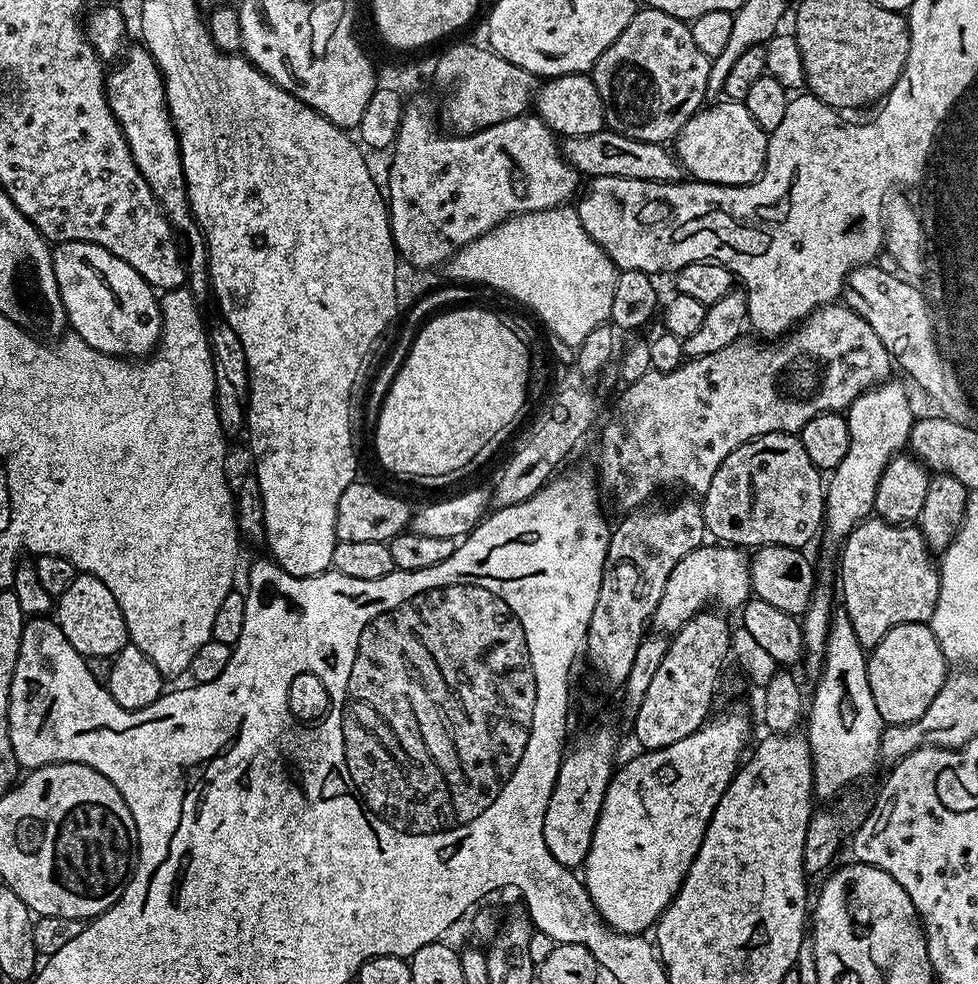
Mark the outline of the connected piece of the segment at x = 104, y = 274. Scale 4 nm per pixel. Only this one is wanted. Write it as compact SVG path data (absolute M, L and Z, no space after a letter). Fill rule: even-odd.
M77 240L57 243L52 261L71 331L94 346L94 350L111 356L144 358L160 343L160 302L157 289L152 288L146 278L134 270L134 266L115 256L108 248Z

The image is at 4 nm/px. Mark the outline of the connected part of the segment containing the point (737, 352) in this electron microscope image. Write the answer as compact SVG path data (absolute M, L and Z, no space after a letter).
M840 302L825 304L823 308L817 308L806 319L800 321L791 332L779 337L775 342L761 342L756 338L748 339L738 339L714 354L685 359L680 367L669 372L655 370L647 372L642 374L642 378L638 378L638 382L627 385L623 389L625 392L617 398L616 409L613 410L612 417L605 422L604 429L600 432L600 445L596 448L596 464L600 467L598 484L605 497L607 497L606 495L612 496L613 502L621 504L624 510L636 510L647 505L651 501L648 499L655 492L662 491L663 488L684 487L692 491L689 493L703 494L710 486L718 466L722 466L724 459L730 454L734 454L734 450L738 450L738 446L771 432L799 433L800 429L806 426L806 422L810 422L810 418L823 412L843 413L863 392L889 379L891 372L888 371L893 371L894 368L891 354L886 350L886 346L882 346L882 338L878 338L878 334L874 334L874 330L870 330L868 323L856 311Z

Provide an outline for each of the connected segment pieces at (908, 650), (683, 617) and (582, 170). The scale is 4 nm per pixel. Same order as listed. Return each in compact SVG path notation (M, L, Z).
M903 624L894 626L878 646L874 646L867 653L868 677L870 678L870 694L874 694L874 706L878 706L878 714L884 719L885 725L909 724L920 720L926 714L926 706L934 702L938 690L942 690L944 679L950 675L950 665L944 659L942 650L934 638L928 624Z
M708 542L690 550L690 554L686 554L686 558L682 558L682 562L678 562L678 566L674 566L670 573L666 590L662 590L662 598L651 618L651 627L660 634L675 634L682 626L686 626L686 622L690 622L690 618L713 606L720 610L743 609L745 602L752 596L749 563L749 557L735 546Z
M601 130L585 136L570 136L562 144L564 159L581 177L621 176L631 180L653 180L671 184L681 179L682 169L679 160L666 149L664 144L626 138L611 130Z

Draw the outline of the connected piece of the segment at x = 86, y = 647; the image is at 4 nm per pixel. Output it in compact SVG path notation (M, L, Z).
M76 575L66 594L62 594L55 601L54 619L62 634L66 634L70 646L74 646L74 650L78 650L85 658L116 656L129 643L128 624L124 621L122 610L118 610L114 594L110 594L110 590L106 590L106 586L98 582L96 576Z

